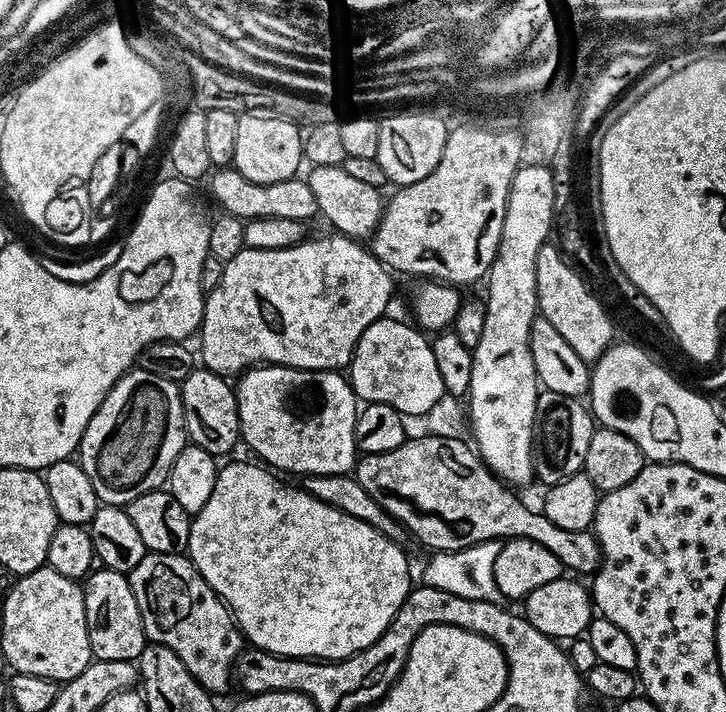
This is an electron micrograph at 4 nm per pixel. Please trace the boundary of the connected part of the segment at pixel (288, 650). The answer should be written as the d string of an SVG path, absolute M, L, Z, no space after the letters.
M228 464L217 471L214 490L210 490L210 499L206 501L206 506L202 506L200 512L191 517L192 529L186 555L192 561L192 565L200 571L204 581L228 605L228 611L232 613L237 628L251 647L273 652L276 656L293 656L299 660L345 660L347 656L353 656L355 652L360 652L373 644L392 625L394 614L398 614L402 602L414 584L411 574L408 573L408 560L400 549L401 545L386 538L374 526L326 502L318 502L318 498L304 491L303 487L291 488L290 485L283 484L275 471L256 464Z

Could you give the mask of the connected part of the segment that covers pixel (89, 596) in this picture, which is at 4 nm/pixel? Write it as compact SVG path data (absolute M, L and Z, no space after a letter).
M104 567L100 572L93 572L87 577L83 590L86 626L93 657L98 660L139 661L146 637L131 579L123 572Z

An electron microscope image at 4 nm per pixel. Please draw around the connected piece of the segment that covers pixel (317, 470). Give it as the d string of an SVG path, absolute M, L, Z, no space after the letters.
M265 364L249 368L234 387L240 439L261 456L265 465L281 473L300 472L301 477L351 473L355 469L358 397L339 371L311 372L308 368Z

